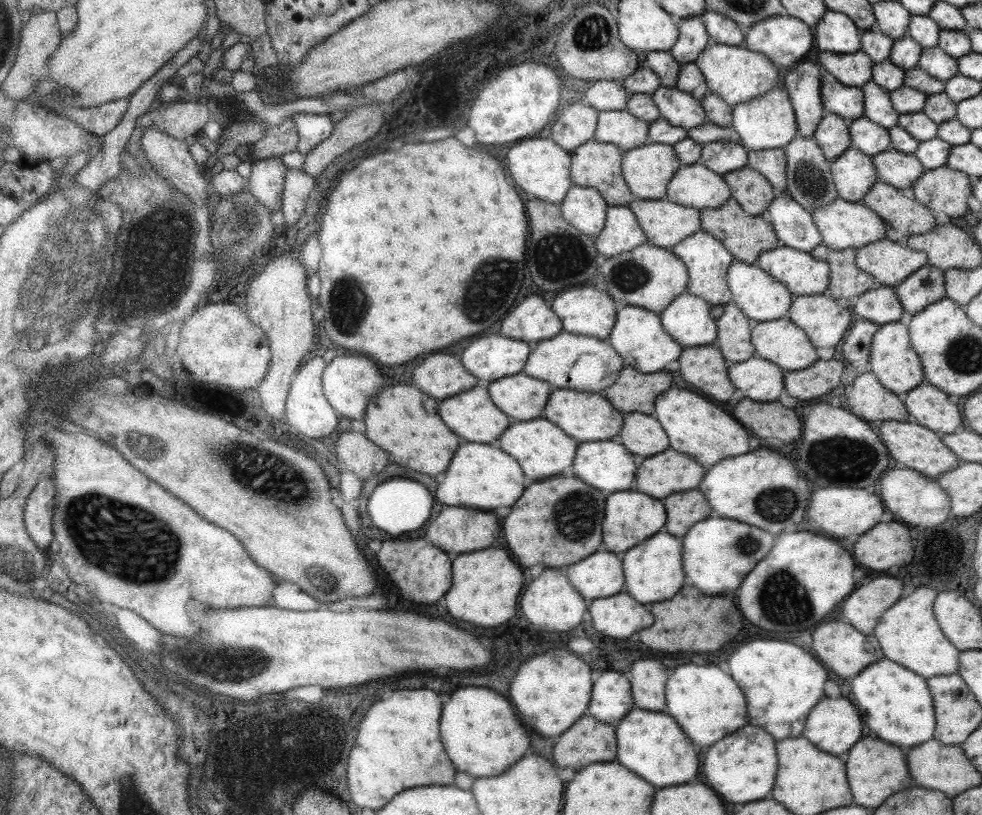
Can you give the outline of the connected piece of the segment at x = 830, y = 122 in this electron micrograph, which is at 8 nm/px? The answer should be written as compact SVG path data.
M826 112L812 136L821 148L825 160L830 164L850 146L848 121L840 116Z

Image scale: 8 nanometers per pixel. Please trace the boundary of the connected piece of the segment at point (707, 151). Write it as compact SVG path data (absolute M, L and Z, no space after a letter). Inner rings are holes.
M713 141L702 145L696 163L707 167L715 174L724 175L747 165L747 152L743 145L727 141Z

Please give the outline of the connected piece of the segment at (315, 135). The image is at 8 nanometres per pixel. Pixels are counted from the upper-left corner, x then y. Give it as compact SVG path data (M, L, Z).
M299 112L291 118L298 135L296 150L303 156L334 131L334 124L327 115Z

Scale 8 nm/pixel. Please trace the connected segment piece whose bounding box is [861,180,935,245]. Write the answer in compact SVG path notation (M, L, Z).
M880 180L871 186L861 202L885 221L885 239L900 245L905 245L911 235L925 234L935 227L929 208Z

